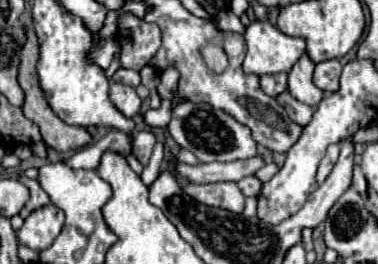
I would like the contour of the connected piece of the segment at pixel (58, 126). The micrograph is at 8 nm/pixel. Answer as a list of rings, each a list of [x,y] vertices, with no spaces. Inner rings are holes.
[[[27,28],[25,30],[25,44],[23,44],[23,50],[21,50],[21,64],[19,64],[19,86],[21,90],[25,92],[25,110],[23,114],[35,122],[41,130],[41,136],[43,136],[43,142],[49,146],[49,148],[55,148],[59,152],[71,152],[71,150],[77,150],[81,146],[85,146],[91,136],[85,128],[79,128],[79,126],[69,126],[65,124],[53,110],[51,106],[47,104],[45,96],[43,96],[43,90],[39,88],[39,78],[37,78],[37,72],[35,72],[35,64],[39,60],[39,44],[37,44],[37,36],[33,32],[33,28]]]

